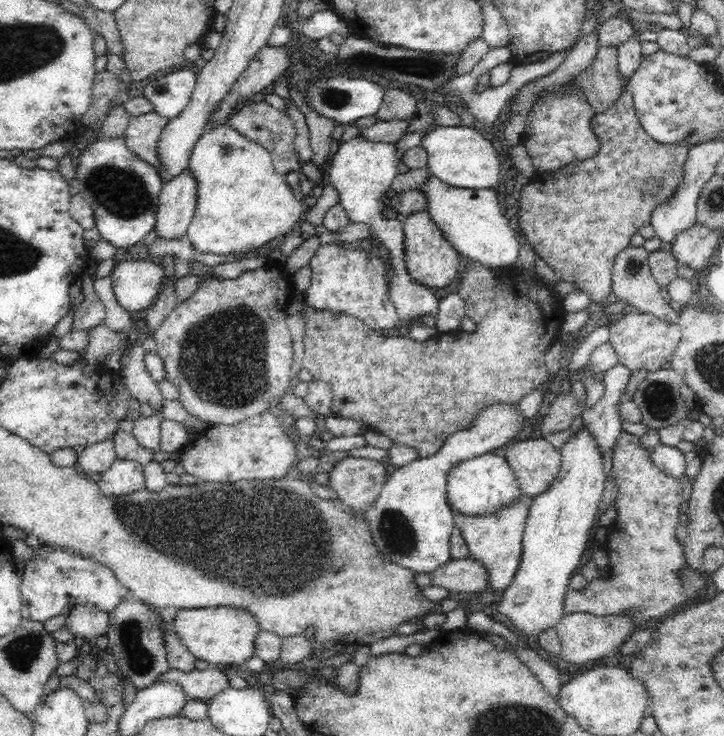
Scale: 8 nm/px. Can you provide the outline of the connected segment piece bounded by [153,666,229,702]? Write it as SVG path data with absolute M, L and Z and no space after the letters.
M213 666L204 670L191 671L168 669L164 674L159 674L153 684L158 684L158 682L173 682L184 691L187 700L206 702L229 687L227 676Z

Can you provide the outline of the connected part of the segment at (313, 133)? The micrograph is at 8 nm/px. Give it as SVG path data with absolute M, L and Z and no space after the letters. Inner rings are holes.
M306 104L304 108L298 106L302 114L306 116L306 124L309 128L309 141L313 151L311 162L313 162L322 174L328 173L327 164L330 147L332 146L332 130L337 124L334 119L328 119L314 110L310 110Z

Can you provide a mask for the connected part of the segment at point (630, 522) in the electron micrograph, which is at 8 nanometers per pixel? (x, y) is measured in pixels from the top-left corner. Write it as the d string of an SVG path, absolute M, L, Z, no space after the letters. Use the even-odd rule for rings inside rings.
M620 432L620 436L618 436L618 440L613 444L613 456L612 456L612 469L611 476L613 476L613 481L615 482L616 487L618 487L618 494L616 494L616 500L614 502L614 509L616 509L616 520L614 524L608 529L608 540L606 547L604 550L608 554L609 557L609 574L610 577L607 580L592 580L592 582L588 582L586 584L586 588L582 588L582 590L574 590L568 588L566 590L566 596L564 596L564 614L572 614L572 613L588 613L594 616L606 616L606 615L621 615L622 613L628 613L630 617L632 617L632 621L634 621L634 625L640 624L641 622L646 622L650 620L650 618L661 617L664 614L668 614L672 608L680 608L680 604L686 600L694 600L693 598L698 598L698 600L703 600L703 596L700 595L702 590L707 589L707 574L702 572L701 570L692 570L684 560L683 555L683 543L678 541L676 538L676 528L678 528L678 516L680 516L680 505L683 502L683 492L681 486L681 479L672 478L667 474L664 474L652 460L650 456L650 451L646 447L642 447L640 445L640 437L633 436L628 432Z

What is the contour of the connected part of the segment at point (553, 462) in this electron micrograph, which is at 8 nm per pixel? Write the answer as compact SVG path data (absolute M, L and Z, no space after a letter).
M544 438L515 439L501 453L514 471L522 495L528 498L546 492L561 469L561 452Z

